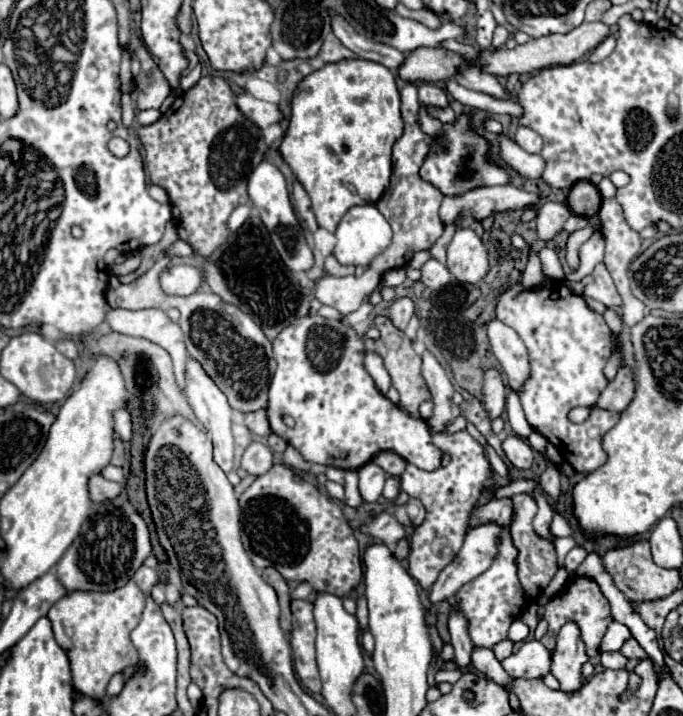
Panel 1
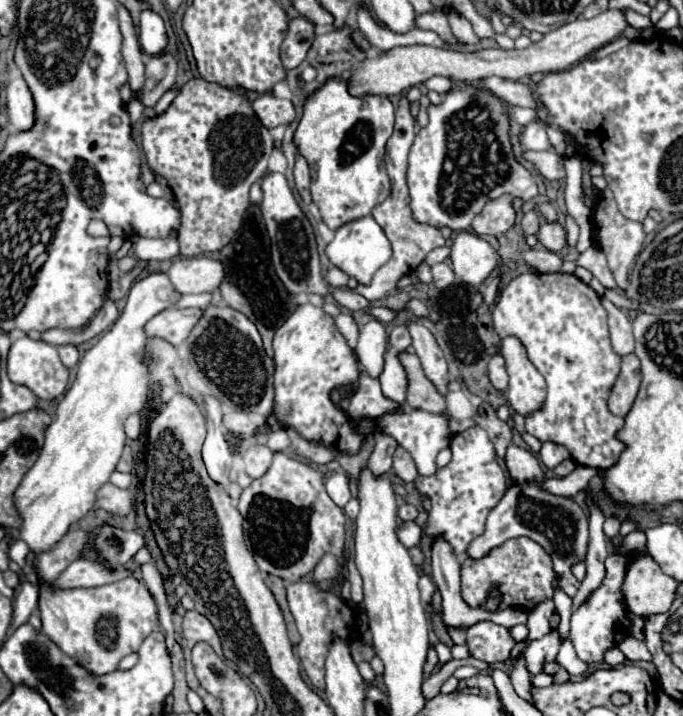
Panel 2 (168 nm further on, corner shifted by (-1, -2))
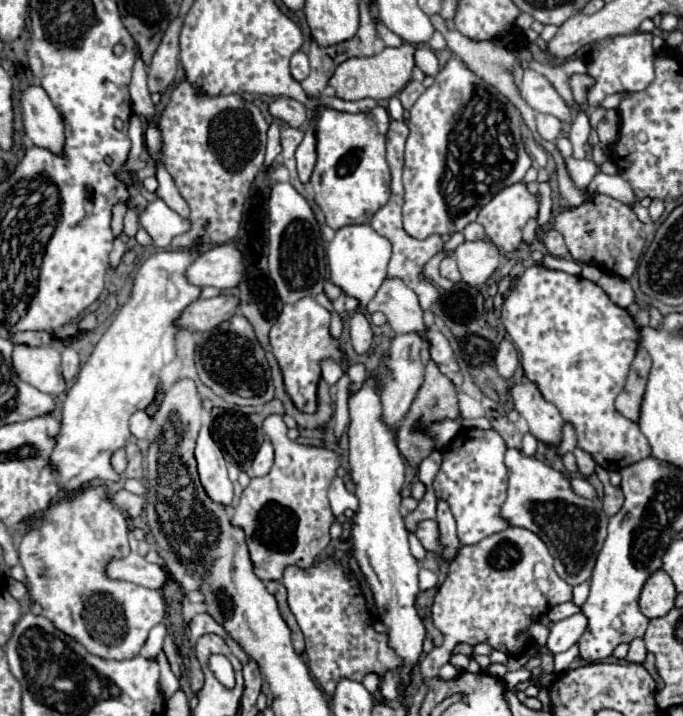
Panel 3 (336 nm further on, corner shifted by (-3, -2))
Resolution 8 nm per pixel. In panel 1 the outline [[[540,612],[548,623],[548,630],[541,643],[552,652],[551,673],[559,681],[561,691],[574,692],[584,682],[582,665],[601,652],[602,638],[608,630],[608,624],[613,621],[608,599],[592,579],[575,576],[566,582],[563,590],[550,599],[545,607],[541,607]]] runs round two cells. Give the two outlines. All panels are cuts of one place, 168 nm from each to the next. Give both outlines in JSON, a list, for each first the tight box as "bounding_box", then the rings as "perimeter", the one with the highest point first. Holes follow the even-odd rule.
[{"bounding_box":[540,576,613,658],"perimeter":[[[581,576],[570,578],[570,580],[566,582],[563,590],[550,599],[545,607],[541,607],[540,612],[541,616],[543,616],[548,623],[548,630],[541,639],[541,643],[546,649],[553,653],[560,629],[565,623],[575,621],[580,627],[588,658],[595,657],[601,652],[600,644],[602,638],[606,634],[606,630],[608,630],[608,624],[613,621],[608,599],[600,592],[600,586],[592,581],[592,579]]]},{"bounding_box":[551,621,588,693],"perimeter":[[[575,621],[565,623],[558,632],[551,654],[551,673],[559,681],[561,691],[571,693],[580,689],[584,682],[582,665],[588,659],[580,627]]]}]

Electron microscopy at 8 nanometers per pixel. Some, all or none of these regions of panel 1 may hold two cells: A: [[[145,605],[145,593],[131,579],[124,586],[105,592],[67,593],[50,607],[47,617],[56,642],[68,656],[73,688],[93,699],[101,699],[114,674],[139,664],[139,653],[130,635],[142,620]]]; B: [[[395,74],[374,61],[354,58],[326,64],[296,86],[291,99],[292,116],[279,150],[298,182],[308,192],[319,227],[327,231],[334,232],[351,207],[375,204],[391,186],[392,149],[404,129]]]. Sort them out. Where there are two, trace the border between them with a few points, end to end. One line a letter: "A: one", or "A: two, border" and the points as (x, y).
A: one
B: one

